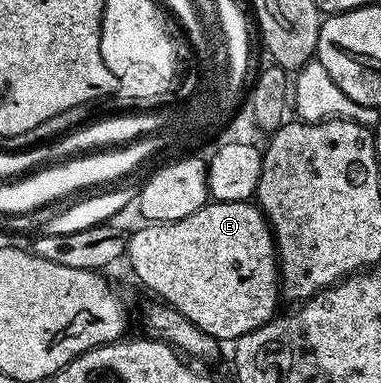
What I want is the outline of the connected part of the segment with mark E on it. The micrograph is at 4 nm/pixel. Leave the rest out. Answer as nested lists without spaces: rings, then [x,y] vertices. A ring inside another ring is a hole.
[[[210,200],[199,211],[187,215],[187,219],[145,223],[140,227],[142,229],[135,230],[133,234],[130,232],[127,237],[127,261],[129,257],[129,265],[133,268],[134,275],[137,276],[155,296],[157,296],[154,298],[160,299],[164,304],[170,305],[172,309],[177,309],[183,315],[187,315],[187,319],[191,319],[191,323],[195,323],[195,327],[207,331],[207,335],[211,335],[217,341],[222,343],[233,343],[236,342],[237,338],[247,335],[251,331],[255,331],[259,327],[263,327],[267,322],[273,320],[275,314],[278,312],[277,297],[279,301],[279,262],[277,260],[277,242],[273,239],[273,231],[269,227],[269,220],[265,218],[265,214],[261,212],[260,208],[258,208],[252,200]]]

